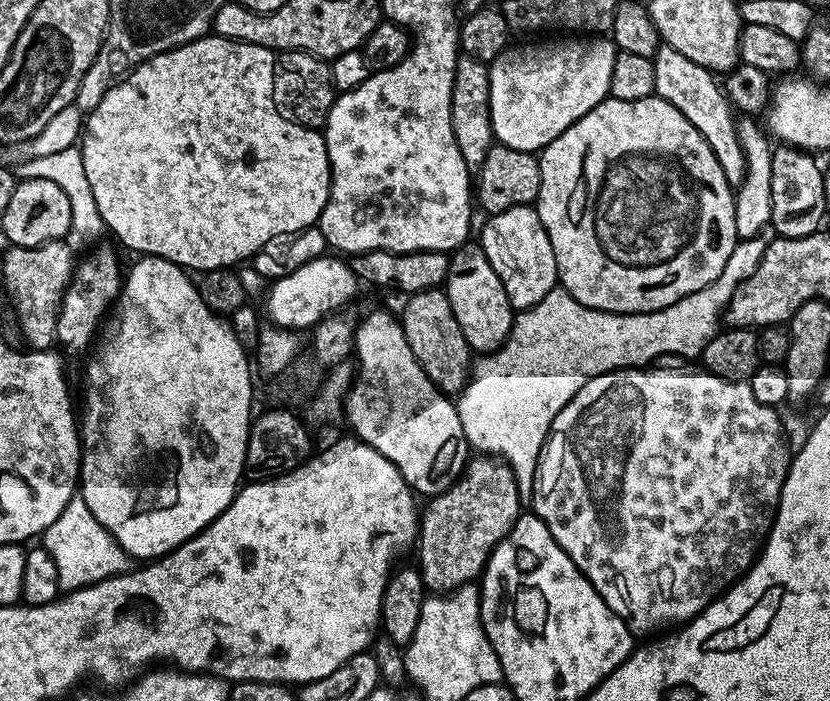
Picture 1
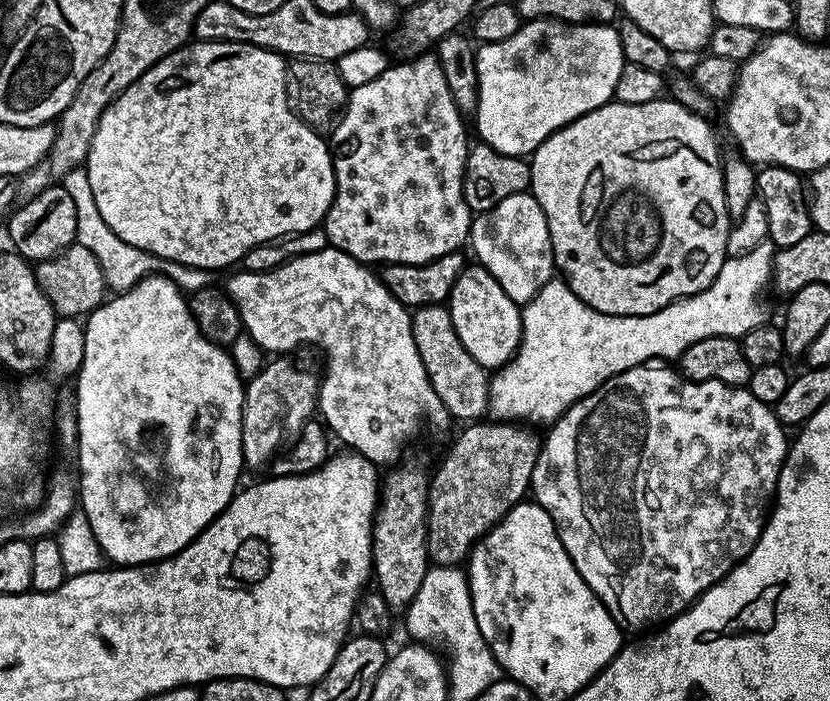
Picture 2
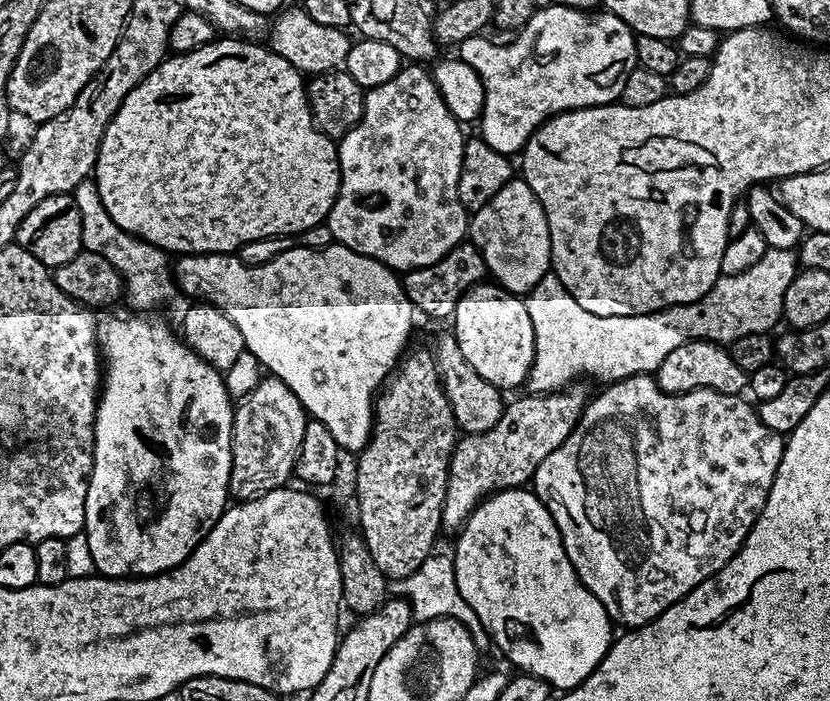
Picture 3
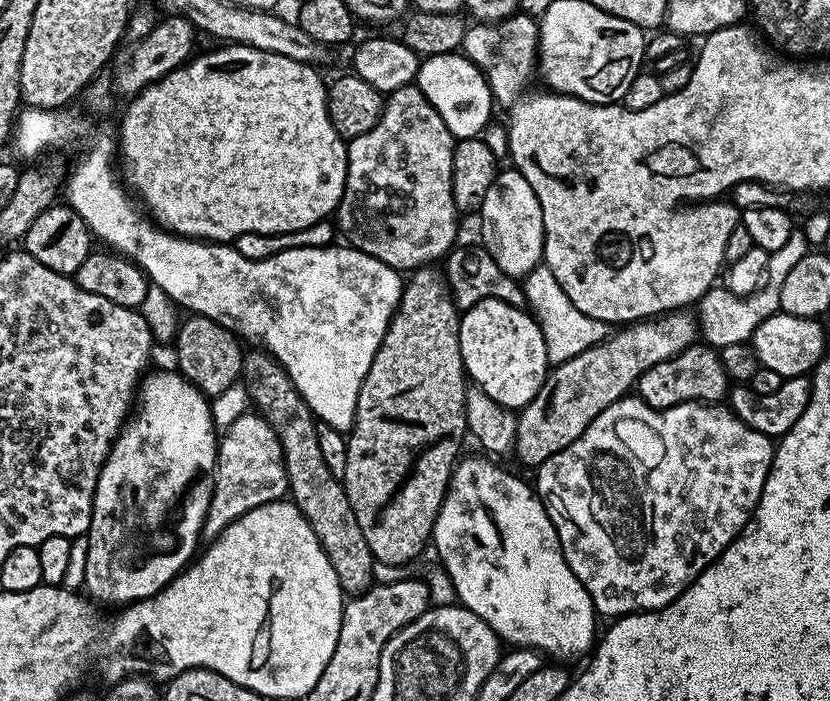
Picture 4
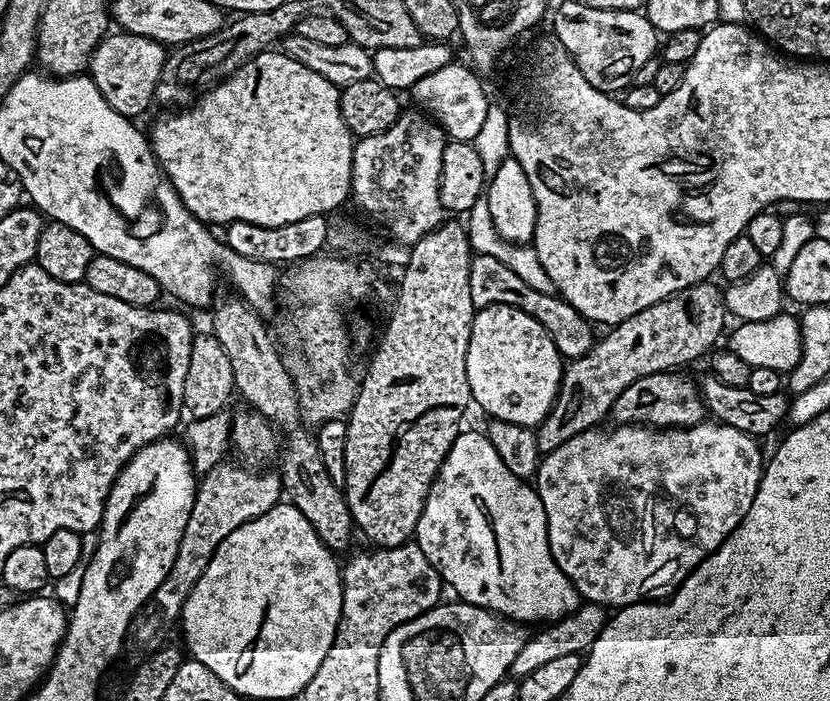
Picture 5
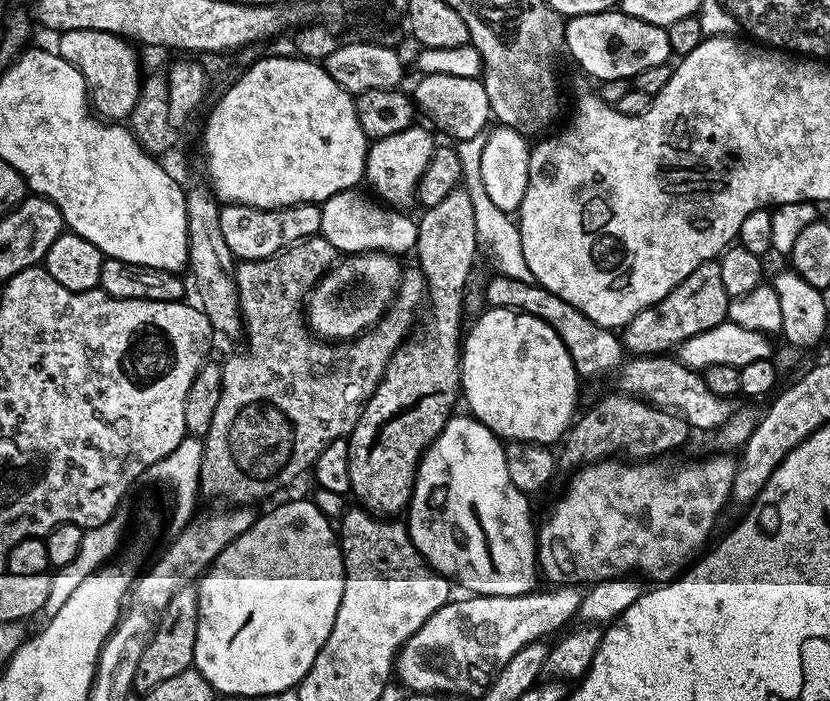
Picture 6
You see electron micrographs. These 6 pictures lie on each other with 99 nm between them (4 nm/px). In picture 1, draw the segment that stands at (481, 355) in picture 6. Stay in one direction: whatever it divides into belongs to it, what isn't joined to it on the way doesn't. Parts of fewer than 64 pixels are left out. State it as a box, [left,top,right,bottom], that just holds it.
[446,242,514,353]

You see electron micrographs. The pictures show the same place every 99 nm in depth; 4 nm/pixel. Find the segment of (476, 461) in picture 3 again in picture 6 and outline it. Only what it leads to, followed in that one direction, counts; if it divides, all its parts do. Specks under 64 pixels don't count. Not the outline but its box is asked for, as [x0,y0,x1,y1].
[622,262,730,357]

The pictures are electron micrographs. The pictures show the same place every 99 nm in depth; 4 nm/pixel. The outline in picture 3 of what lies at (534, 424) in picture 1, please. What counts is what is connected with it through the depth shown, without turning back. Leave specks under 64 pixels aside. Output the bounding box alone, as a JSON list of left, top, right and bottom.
[526,248,798,394]

